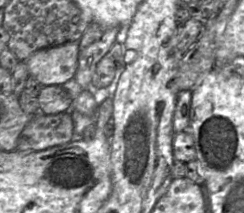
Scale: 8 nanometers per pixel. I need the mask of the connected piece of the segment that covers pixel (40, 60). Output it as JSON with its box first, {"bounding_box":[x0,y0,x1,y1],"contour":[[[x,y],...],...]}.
{"bounding_box":[25,41,79,85],"contour":[[[69,41],[35,51],[25,62],[41,85],[61,85],[74,78],[78,65],[79,41]]]}

